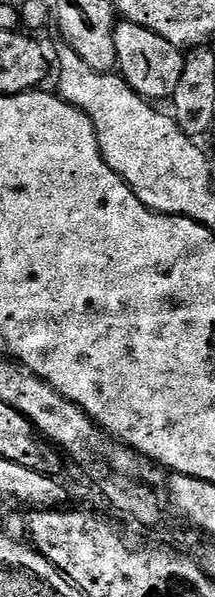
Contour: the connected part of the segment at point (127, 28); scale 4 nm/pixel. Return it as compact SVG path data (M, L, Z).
M125 20L115 25L114 39L118 56L116 70L121 78L144 99L173 99L176 84L180 84L180 76L186 63L183 51L168 40L164 40L164 36L156 36L156 32Z

